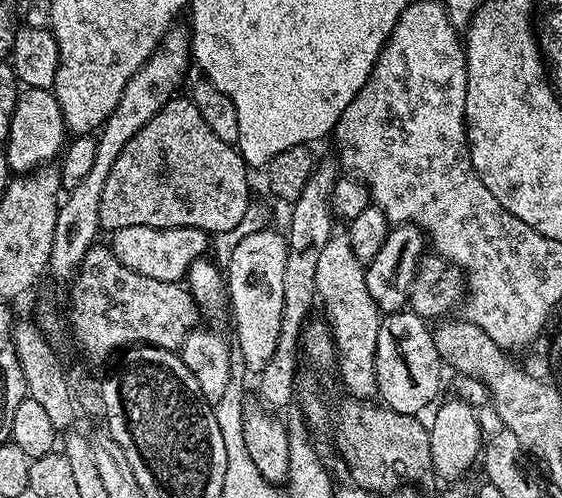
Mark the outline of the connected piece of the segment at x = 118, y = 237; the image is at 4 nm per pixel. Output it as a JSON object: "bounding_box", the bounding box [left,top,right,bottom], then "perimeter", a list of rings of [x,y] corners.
{"bounding_box":[112,226,210,284],"perimeter":[[[127,226],[112,233],[113,257],[123,266],[155,278],[159,282],[176,284],[184,281],[193,263],[202,259],[209,248],[210,233],[202,228],[152,228],[151,226]]]}

